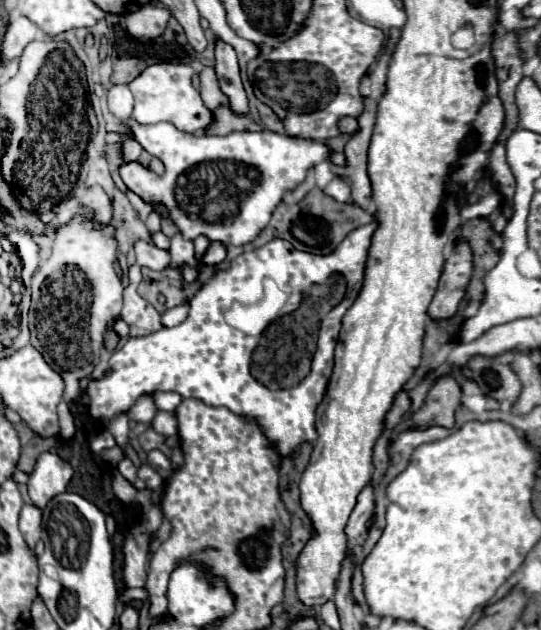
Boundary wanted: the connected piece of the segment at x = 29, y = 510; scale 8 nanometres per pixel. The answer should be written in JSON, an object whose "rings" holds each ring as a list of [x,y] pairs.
{"rings":[[[25,505],[21,509],[19,529],[21,529],[23,537],[25,537],[25,543],[33,551],[37,541],[39,541],[39,535],[41,535],[41,511],[35,505]]]}

